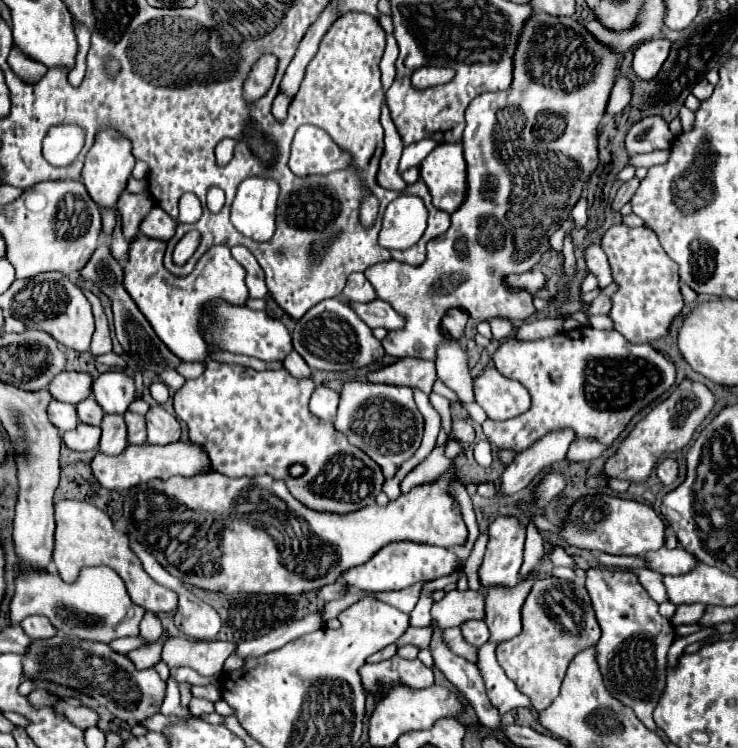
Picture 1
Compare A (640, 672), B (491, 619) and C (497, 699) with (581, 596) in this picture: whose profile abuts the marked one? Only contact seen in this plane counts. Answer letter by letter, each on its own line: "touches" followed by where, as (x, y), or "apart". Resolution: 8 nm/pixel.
A: touches (594, 612)
B: touches (520, 614)
C: touches (510, 678)

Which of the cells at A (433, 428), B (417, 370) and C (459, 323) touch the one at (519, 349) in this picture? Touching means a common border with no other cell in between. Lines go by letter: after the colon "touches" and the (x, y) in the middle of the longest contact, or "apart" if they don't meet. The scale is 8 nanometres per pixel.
A: apart
B: apart
C: apart

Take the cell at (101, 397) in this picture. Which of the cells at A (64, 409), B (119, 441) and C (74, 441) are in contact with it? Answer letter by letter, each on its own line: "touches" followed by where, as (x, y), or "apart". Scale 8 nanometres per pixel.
A: apart
B: touches (112, 413)
C: apart

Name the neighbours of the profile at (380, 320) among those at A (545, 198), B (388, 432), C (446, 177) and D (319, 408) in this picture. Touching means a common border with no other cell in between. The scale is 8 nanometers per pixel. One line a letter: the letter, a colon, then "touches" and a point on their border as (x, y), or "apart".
A: touches (386, 302)
B: apart
C: apart
D: apart

